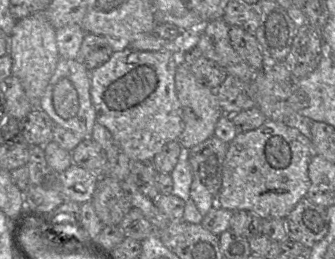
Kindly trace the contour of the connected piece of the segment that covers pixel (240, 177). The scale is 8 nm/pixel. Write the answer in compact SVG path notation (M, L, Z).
M265 120L258 128L238 133L227 145L216 205L231 212L247 211L261 219L285 219L310 187L311 140L283 122Z

